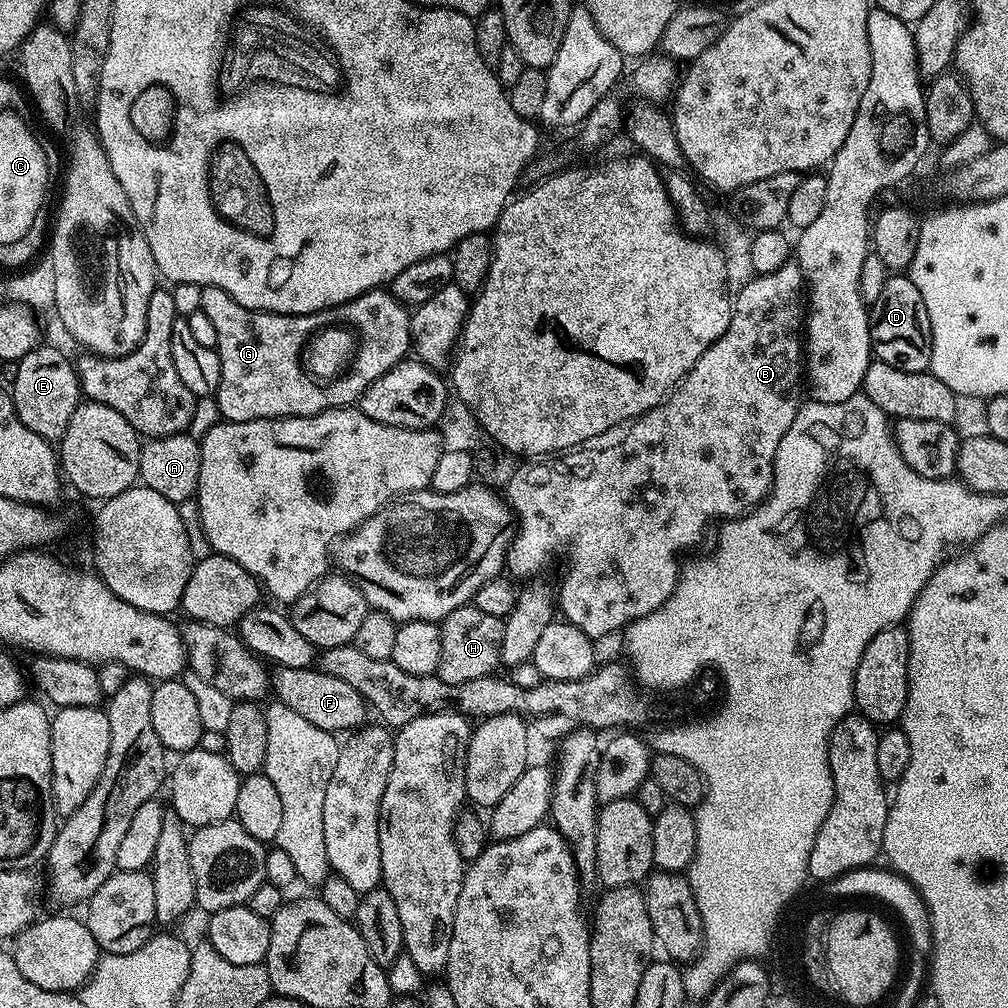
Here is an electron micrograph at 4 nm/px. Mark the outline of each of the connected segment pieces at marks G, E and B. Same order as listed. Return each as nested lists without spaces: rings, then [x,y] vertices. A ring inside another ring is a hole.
[[[203,286],[199,311],[208,319],[216,335],[214,347],[220,355],[220,385],[214,403],[220,407],[225,421],[237,424],[251,420],[278,420],[285,416],[316,416],[327,408],[346,408],[355,405],[364,391],[382,374],[386,374],[409,355],[412,342],[410,312],[392,297],[391,291],[373,290],[324,312],[312,312],[308,316],[280,316],[277,312],[255,312],[252,308],[234,302],[218,286]],[[347,326],[358,343],[346,371],[339,378],[317,382],[306,371],[302,353],[310,337],[321,328]]]
[[[38,346],[18,360],[18,378],[10,386],[12,405],[18,418],[45,442],[58,442],[74,418],[74,410],[82,403],[78,368],[71,359],[47,346]]]
[[[795,262],[783,264],[781,268],[774,270],[774,274],[766,274],[765,276],[755,275],[746,287],[739,289],[739,291],[735,293],[734,303],[732,305],[732,317],[730,318],[730,326],[726,326],[726,334],[722,334],[722,338],[715,340],[715,342],[713,342],[711,346],[709,346],[709,348],[702,354],[702,358],[698,358],[698,362],[694,362],[692,369],[684,375],[683,380],[676,385],[671,395],[661,400],[660,404],[658,406],[654,406],[649,412],[643,412],[641,416],[637,416],[635,420],[631,421],[631,423],[627,425],[628,433],[621,438],[620,444],[612,444],[609,448],[600,449],[592,448],[596,446],[584,446],[579,450],[572,450],[567,454],[557,455],[555,458],[544,458],[539,462],[533,463],[536,465],[534,465],[529,472],[524,469],[524,466],[517,467],[516,473],[512,475],[510,482],[506,486],[506,499],[508,503],[511,504],[512,511],[518,521],[516,536],[512,539],[512,545],[508,547],[508,558],[506,561],[507,571],[509,573],[532,572],[539,566],[539,564],[545,562],[547,556],[550,555],[551,552],[556,552],[559,548],[568,548],[568,573],[565,574],[564,581],[560,584],[560,592],[558,588],[558,608],[559,611],[560,608],[564,611],[563,619],[567,621],[567,623],[578,626],[578,630],[582,630],[588,636],[593,638],[604,636],[607,632],[614,631],[615,628],[617,628],[617,630],[622,630],[633,620],[637,620],[646,614],[650,614],[656,610],[658,606],[664,604],[672,593],[673,588],[675,588],[678,579],[676,552],[694,543],[695,540],[699,538],[700,531],[702,531],[703,528],[715,518],[715,516],[720,516],[719,518],[735,518],[737,516],[743,516],[745,512],[755,508],[756,505],[759,504],[765,496],[767,496],[769,488],[772,487],[772,463],[776,457],[778,442],[782,442],[782,434],[786,434],[786,430],[790,430],[790,422],[794,422],[798,407],[798,399],[796,400],[796,383],[798,383],[799,380],[801,383],[802,380],[802,293],[805,291],[805,288],[806,285],[804,282],[804,275],[800,272],[800,265]]]

